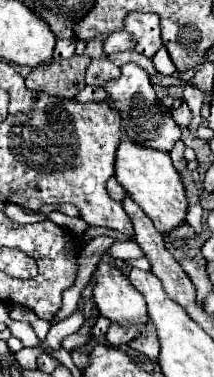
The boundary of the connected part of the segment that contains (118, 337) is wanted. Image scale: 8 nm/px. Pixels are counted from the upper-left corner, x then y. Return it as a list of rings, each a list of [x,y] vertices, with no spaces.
[[[112,323],[110,329],[108,329],[108,333],[106,333],[106,339],[108,339],[108,343],[110,343],[112,347],[120,347],[120,345],[132,341],[134,337],[136,337],[136,329],[126,331],[126,329],[122,329],[122,327],[116,325],[116,323]]]

